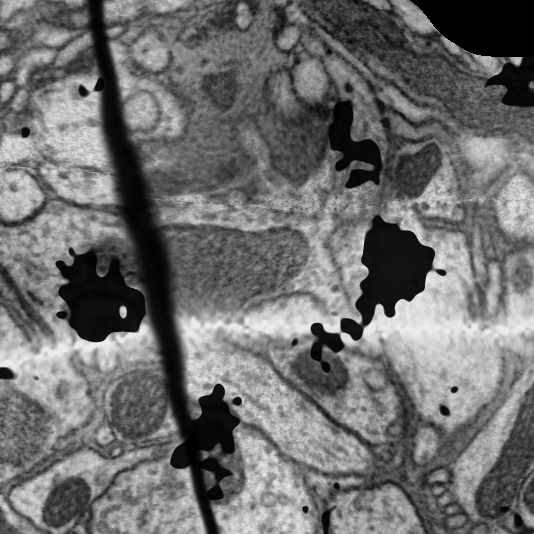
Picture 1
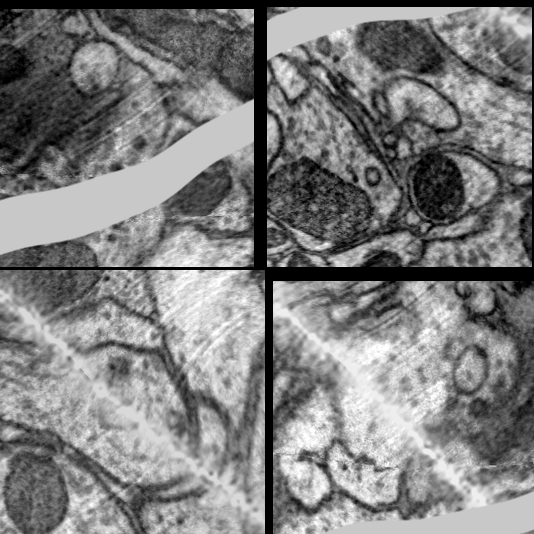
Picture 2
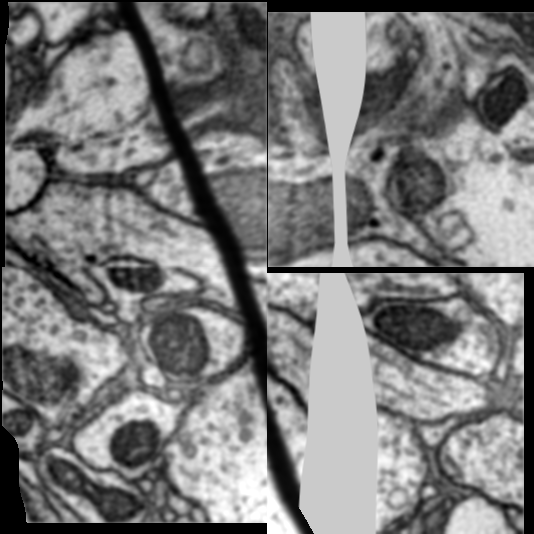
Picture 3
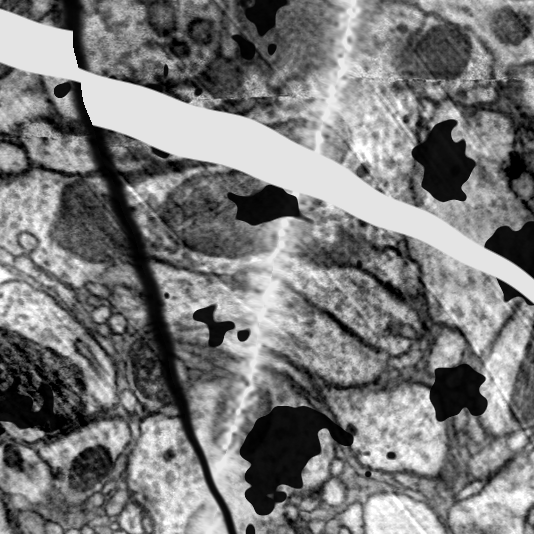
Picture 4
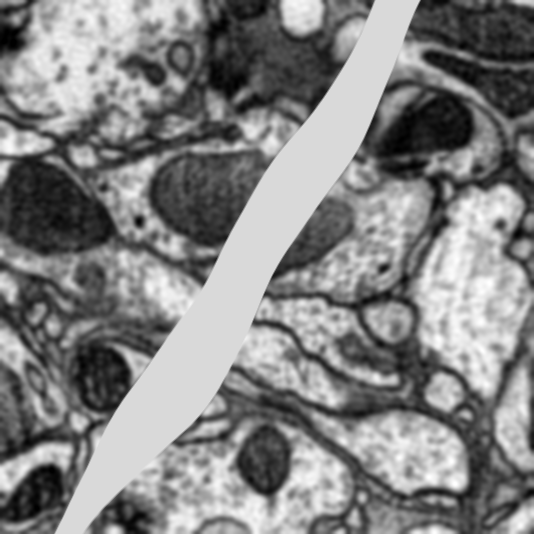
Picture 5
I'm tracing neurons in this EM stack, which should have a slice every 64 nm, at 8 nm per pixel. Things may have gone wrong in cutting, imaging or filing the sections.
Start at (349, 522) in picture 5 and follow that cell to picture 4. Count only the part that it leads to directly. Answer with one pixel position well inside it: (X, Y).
(333, 493)

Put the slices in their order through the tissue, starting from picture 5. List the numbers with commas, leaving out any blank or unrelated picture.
5, 4, 2, 1, 3

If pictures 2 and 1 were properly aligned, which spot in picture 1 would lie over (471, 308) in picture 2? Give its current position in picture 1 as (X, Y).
(145, 62)

